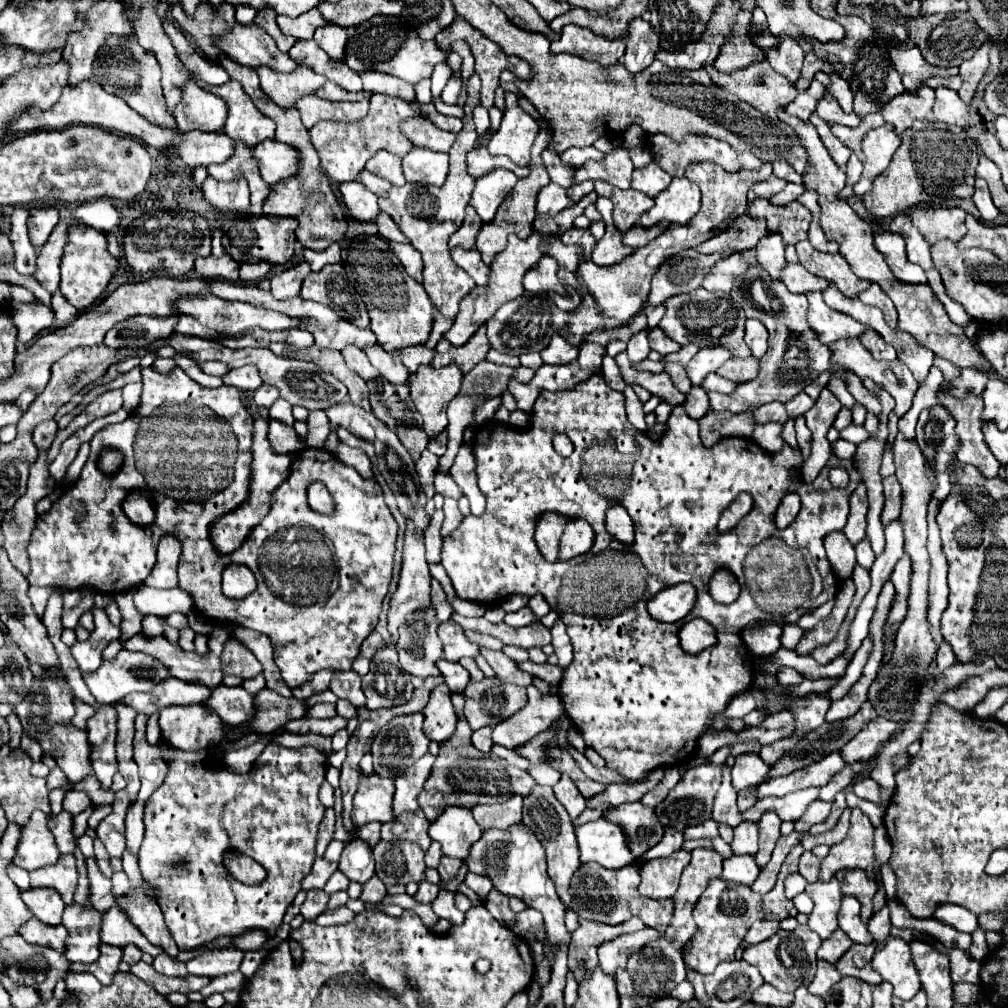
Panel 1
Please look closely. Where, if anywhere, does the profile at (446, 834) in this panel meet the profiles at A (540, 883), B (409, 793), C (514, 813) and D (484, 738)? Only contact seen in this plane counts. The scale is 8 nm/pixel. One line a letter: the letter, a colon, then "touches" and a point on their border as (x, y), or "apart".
A: touches (472, 845)
B: apart
C: touches (476, 821)
D: apart

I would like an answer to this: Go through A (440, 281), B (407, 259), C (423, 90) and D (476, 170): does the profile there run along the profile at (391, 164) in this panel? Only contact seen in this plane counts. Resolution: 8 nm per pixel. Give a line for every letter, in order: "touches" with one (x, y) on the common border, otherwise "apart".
A: touches (383, 178)
B: apart
C: apart
D: apart

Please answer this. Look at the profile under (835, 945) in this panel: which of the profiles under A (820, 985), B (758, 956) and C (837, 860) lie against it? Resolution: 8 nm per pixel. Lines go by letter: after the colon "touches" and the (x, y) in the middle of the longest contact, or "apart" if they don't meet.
A: touches (826, 961)
B: touches (817, 949)
C: apart

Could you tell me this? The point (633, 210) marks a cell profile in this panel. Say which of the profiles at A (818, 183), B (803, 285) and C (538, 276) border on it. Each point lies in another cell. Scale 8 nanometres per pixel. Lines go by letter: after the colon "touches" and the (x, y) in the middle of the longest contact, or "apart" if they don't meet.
A: apart
B: apart
C: apart

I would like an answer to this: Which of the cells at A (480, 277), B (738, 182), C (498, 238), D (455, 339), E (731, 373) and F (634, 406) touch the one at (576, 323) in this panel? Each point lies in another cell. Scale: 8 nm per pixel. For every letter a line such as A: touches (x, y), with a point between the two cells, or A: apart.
A: apart
B: touches (601, 308)
C: apart
D: touches (503, 304)
E: apart
F: apart

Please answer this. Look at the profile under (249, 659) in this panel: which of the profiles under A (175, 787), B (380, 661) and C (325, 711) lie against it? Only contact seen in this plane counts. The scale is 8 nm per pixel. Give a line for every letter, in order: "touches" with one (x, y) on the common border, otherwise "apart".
A: apart
B: apart
C: apart

